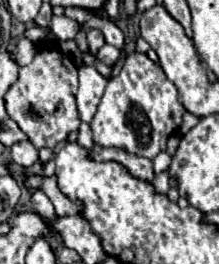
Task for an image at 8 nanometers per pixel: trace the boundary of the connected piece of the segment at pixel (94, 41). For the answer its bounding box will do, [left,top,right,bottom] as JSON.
[86,28,104,52]

